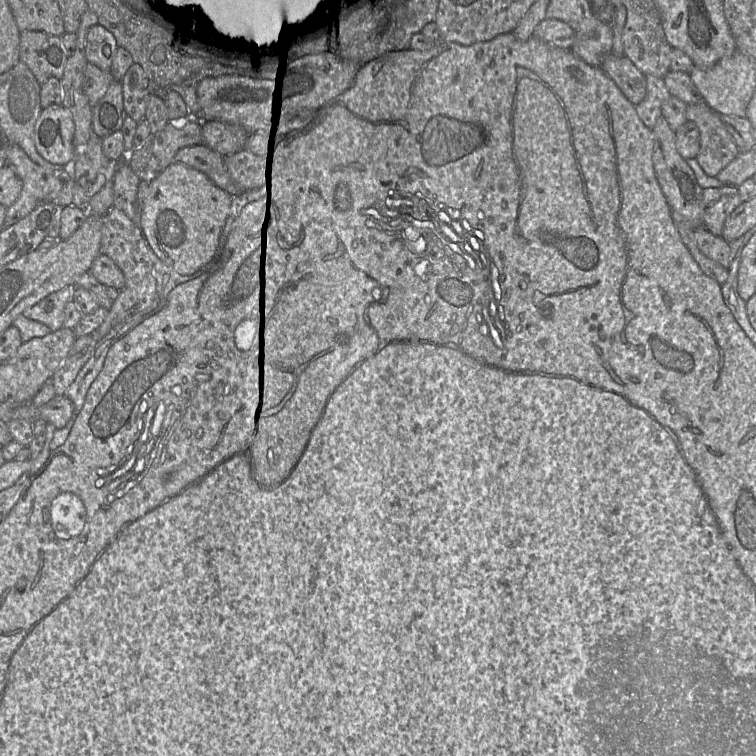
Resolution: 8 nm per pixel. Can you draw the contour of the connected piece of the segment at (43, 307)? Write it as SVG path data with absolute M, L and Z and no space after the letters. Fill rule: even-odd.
M68 285L49 294L35 305L26 308L22 315L48 326L52 332L61 329L64 327L64 308L72 301L74 287L75 285Z

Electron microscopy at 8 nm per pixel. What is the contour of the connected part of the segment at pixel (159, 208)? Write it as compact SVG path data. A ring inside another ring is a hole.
M174 161L163 171L150 175L139 209L139 227L159 259L182 275L192 275L205 268L218 251L223 213L233 197L204 173Z

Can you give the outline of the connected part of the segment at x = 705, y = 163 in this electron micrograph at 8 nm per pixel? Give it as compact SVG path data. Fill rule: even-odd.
M706 102L687 105L686 118L697 125L700 133L700 150L695 159L708 176L716 177L739 154L733 137L719 113Z

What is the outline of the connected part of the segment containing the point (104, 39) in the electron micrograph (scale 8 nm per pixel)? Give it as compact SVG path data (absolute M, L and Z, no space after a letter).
M97 24L89 29L85 46L85 57L88 63L110 72L117 49L115 37L103 26Z

